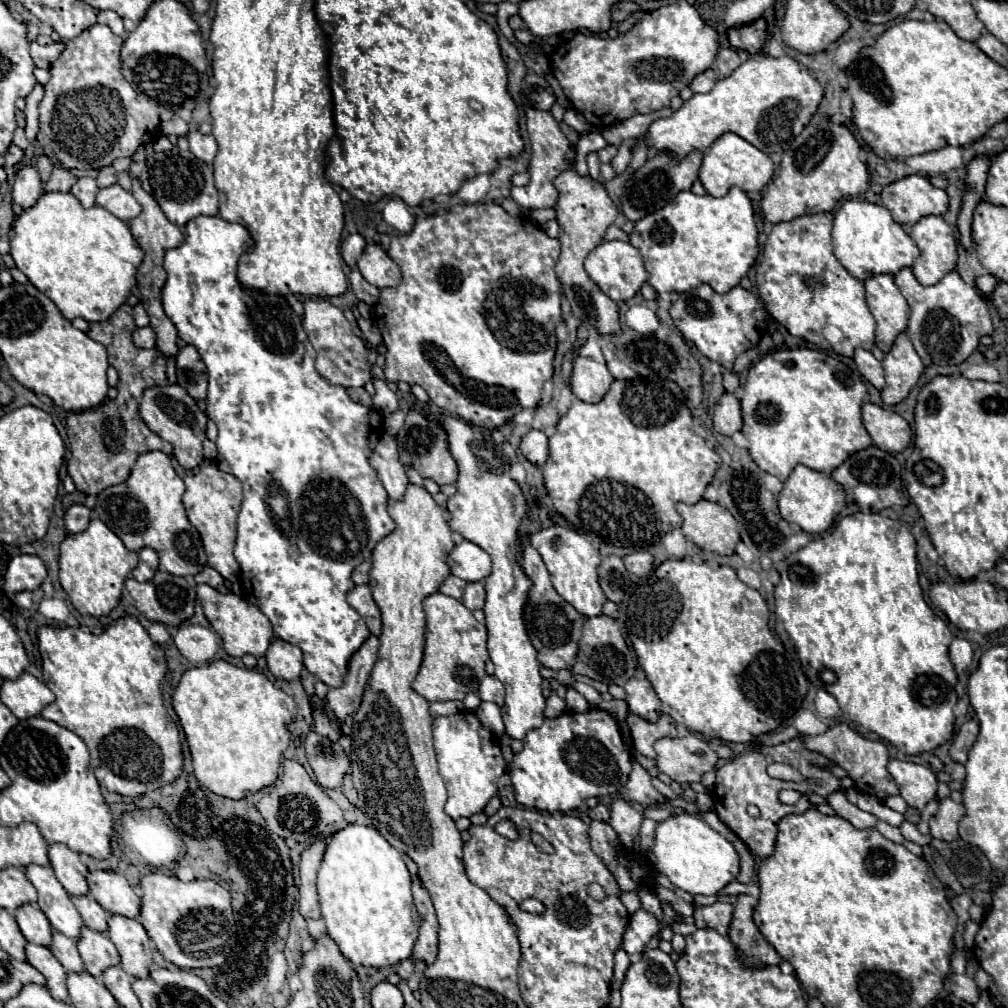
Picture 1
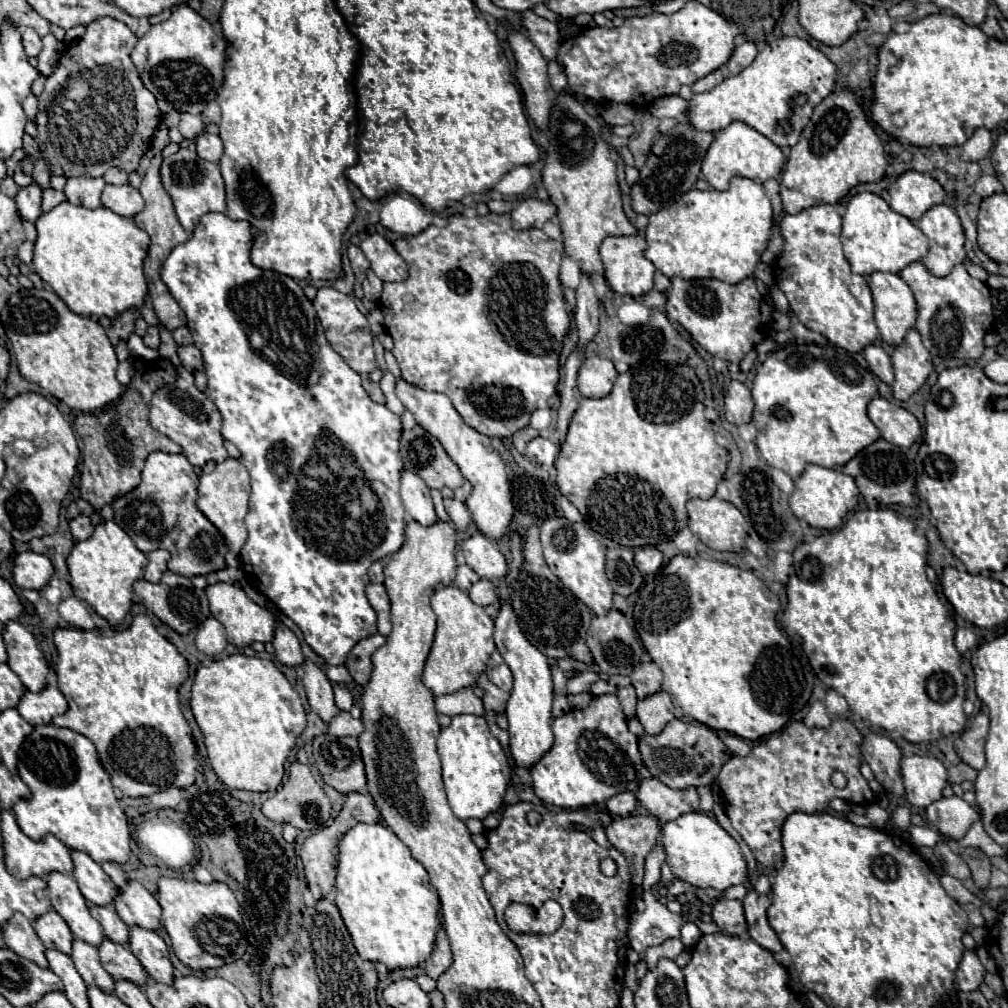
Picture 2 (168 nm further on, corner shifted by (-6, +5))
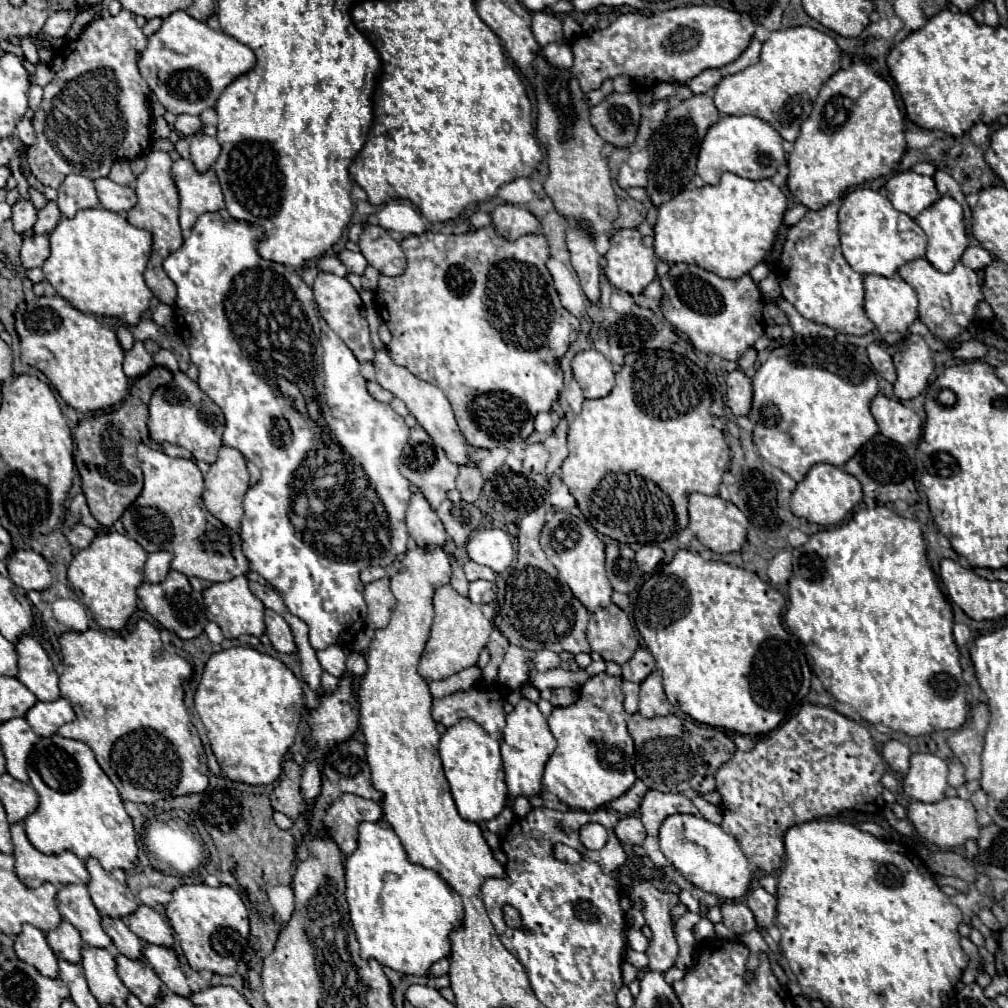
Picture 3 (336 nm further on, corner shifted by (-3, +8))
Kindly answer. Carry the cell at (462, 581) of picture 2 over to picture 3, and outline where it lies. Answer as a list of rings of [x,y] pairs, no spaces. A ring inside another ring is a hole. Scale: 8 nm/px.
[[[471,560],[465,564],[465,576],[467,576],[469,582],[473,582],[473,580],[477,580],[477,578],[483,578],[483,580],[495,582],[495,578],[497,578],[497,574],[491,572],[491,568],[481,566],[481,564],[475,564],[475,562],[471,562]]]

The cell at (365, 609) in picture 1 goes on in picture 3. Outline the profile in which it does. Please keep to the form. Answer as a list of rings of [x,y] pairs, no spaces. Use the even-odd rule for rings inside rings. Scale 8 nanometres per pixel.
[[[381,578],[367,584],[365,602],[367,602],[367,626],[371,630],[385,628],[395,608],[395,596],[389,590],[389,578]]]

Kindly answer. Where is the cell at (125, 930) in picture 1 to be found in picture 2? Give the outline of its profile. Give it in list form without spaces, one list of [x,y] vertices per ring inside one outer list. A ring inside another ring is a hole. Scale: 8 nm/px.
[[[130,927],[130,949],[140,959],[148,975],[164,985],[174,983],[174,967],[170,961],[168,945],[156,931],[142,927]]]

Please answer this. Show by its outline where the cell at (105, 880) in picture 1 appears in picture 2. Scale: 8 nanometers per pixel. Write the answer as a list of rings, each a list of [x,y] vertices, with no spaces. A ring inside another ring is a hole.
[[[128,881],[128,885],[120,889],[120,895],[114,901],[114,909],[130,927],[138,925],[150,931],[158,931],[162,927],[158,901],[138,881]]]

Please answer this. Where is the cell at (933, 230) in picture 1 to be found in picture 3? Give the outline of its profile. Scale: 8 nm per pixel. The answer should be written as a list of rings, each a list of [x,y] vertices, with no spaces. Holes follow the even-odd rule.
[[[941,196],[933,206],[923,210],[915,222],[921,226],[921,230],[927,234],[927,260],[933,268],[939,272],[951,272],[953,266],[961,260],[961,254],[969,246],[969,238],[965,236],[965,222],[963,222],[963,208],[959,202],[955,202],[949,196]]]

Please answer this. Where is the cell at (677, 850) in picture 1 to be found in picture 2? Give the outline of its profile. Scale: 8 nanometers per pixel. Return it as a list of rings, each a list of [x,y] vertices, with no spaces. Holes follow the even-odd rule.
[[[686,813],[676,821],[670,821],[662,829],[662,845],[666,861],[672,873],[694,887],[726,891],[732,885],[748,881],[748,865],[740,845],[718,825],[718,821],[706,813]]]

